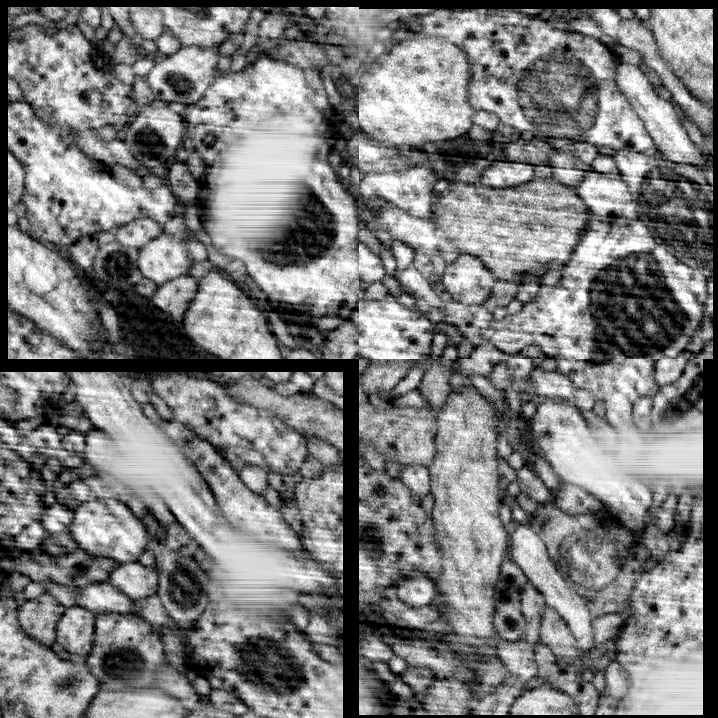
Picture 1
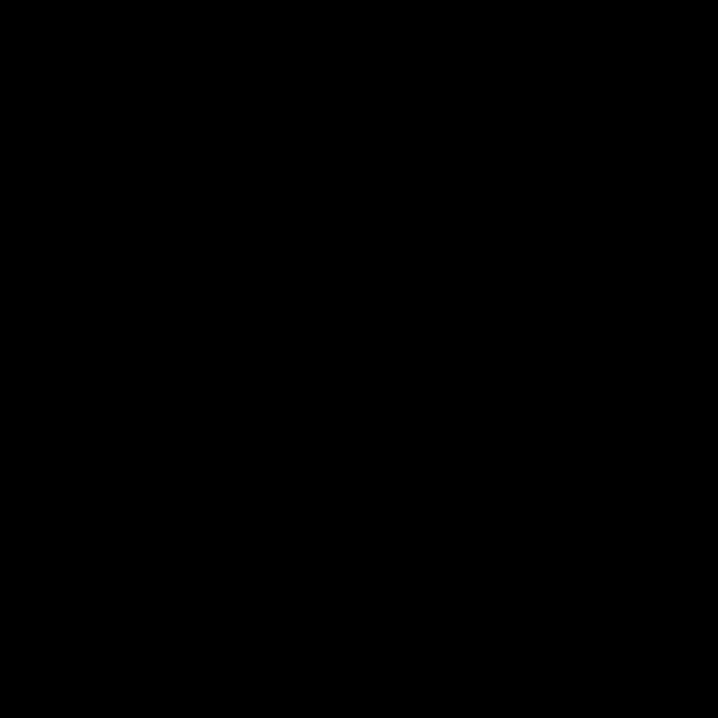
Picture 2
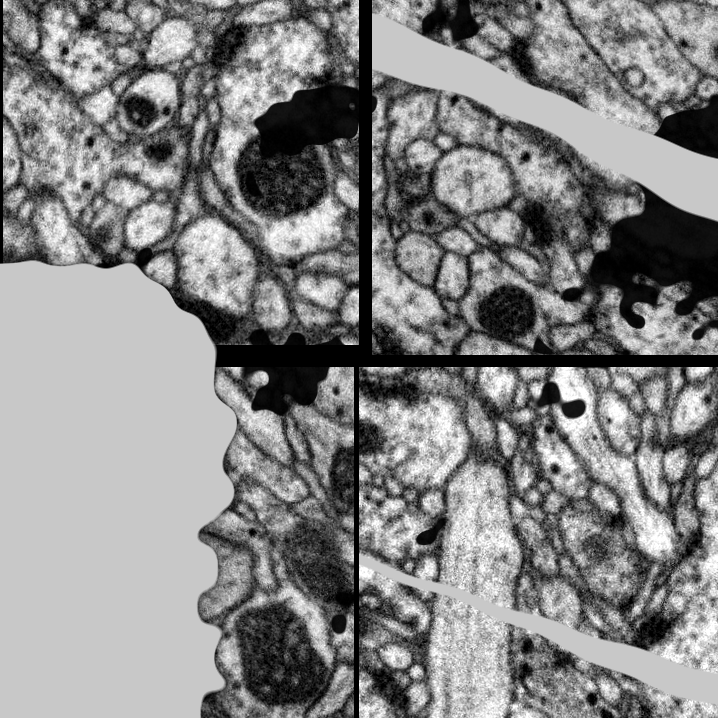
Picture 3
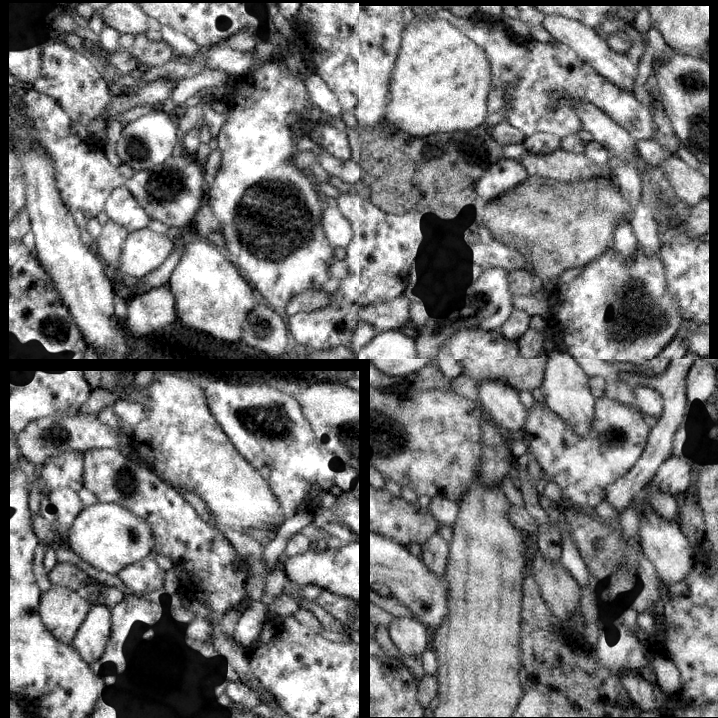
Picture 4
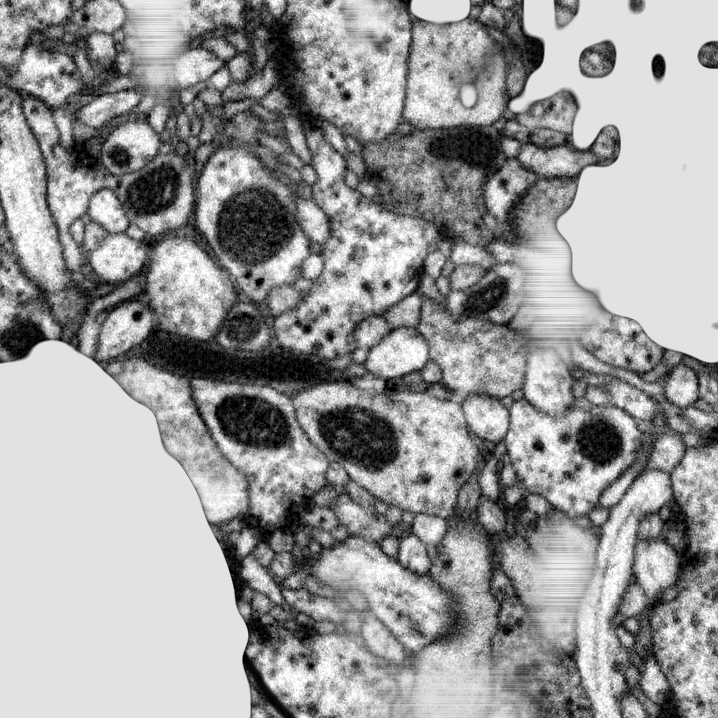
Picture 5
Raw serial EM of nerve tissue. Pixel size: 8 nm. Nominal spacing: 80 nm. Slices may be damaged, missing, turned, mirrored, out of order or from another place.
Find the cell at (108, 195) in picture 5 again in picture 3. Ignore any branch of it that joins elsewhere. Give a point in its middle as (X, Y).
(127, 192)

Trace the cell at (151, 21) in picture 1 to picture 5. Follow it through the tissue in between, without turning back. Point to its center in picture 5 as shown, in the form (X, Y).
(106, 16)

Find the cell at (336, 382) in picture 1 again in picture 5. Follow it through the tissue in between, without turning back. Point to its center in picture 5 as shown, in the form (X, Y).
(405, 352)

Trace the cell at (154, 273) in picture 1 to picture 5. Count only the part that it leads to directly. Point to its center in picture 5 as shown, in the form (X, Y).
(118, 259)

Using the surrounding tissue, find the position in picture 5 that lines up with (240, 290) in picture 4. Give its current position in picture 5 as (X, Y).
(225, 294)

